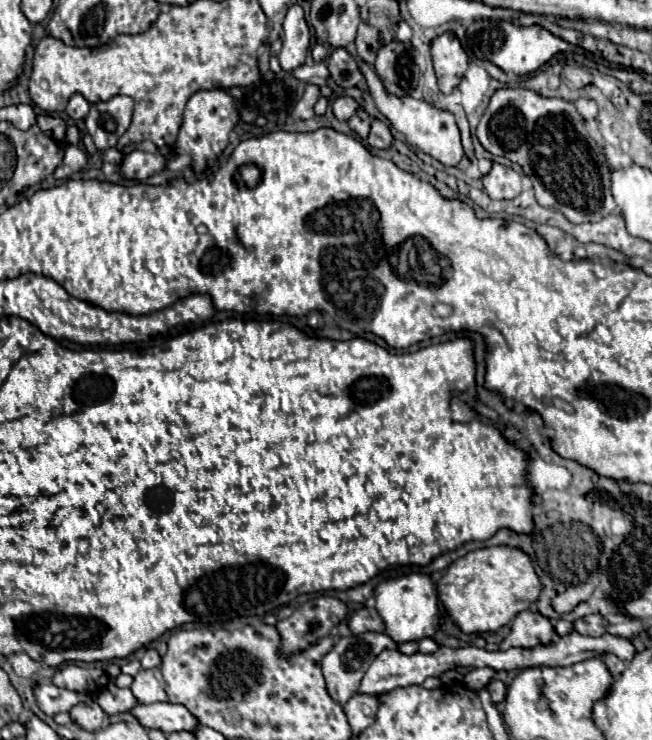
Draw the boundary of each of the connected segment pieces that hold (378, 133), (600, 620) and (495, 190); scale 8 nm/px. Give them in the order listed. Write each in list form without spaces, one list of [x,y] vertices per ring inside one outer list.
[[[372,119],[372,125],[370,125],[370,133],[368,133],[368,145],[370,147],[376,147],[376,149],[388,149],[390,143],[392,143],[392,133],[390,133],[390,127],[378,119]]]
[[[588,615],[588,617],[582,617],[582,619],[576,619],[572,623],[574,631],[580,633],[580,635],[592,635],[592,637],[600,637],[606,633],[606,627],[608,627],[608,621],[602,617],[602,615]]]
[[[500,163],[492,165],[490,173],[482,177],[482,183],[484,183],[484,191],[492,199],[514,199],[522,191],[520,175],[514,169],[504,167]]]

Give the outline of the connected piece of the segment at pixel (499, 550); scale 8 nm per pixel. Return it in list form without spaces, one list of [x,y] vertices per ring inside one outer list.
[[[482,547],[482,549],[470,551],[464,557],[450,563],[446,573],[434,585],[436,585],[442,607],[446,609],[450,619],[460,627],[462,633],[488,633],[488,631],[500,629],[502,625],[510,623],[520,611],[528,609],[528,603],[536,601],[542,589],[540,579],[534,573],[530,557],[524,551],[514,547]]]

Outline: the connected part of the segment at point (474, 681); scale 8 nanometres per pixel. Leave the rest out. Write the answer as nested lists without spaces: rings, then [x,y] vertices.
[[[472,669],[466,677],[464,677],[464,683],[472,689],[472,691],[480,691],[482,687],[488,685],[488,681],[492,679],[494,671],[492,669]]]

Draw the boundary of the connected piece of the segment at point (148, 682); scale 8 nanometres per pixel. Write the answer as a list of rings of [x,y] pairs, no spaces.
[[[142,669],[132,683],[132,693],[140,703],[156,703],[156,701],[168,701],[166,697],[166,685],[162,679],[160,669]]]

